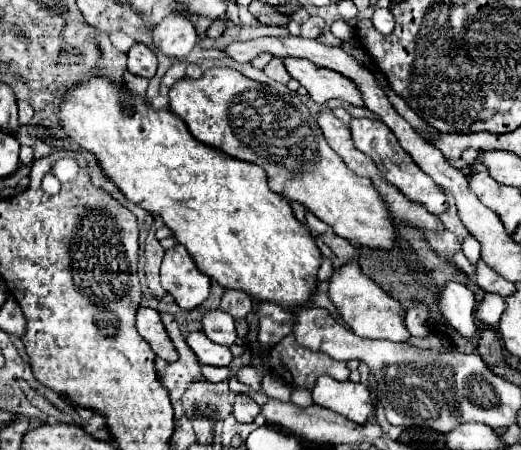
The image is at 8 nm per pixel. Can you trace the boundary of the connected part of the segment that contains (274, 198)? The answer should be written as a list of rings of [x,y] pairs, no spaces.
[[[91,76],[71,86],[59,106],[59,124],[73,142],[95,154],[99,168],[123,196],[149,214],[159,216],[173,230],[179,244],[189,250],[197,268],[223,288],[243,290],[249,296],[283,304],[291,310],[301,308],[311,298],[317,284],[321,252],[307,226],[293,216],[289,202],[267,186],[267,174],[257,164],[229,158],[221,150],[201,144],[169,108],[155,110],[123,82],[107,76]]]

